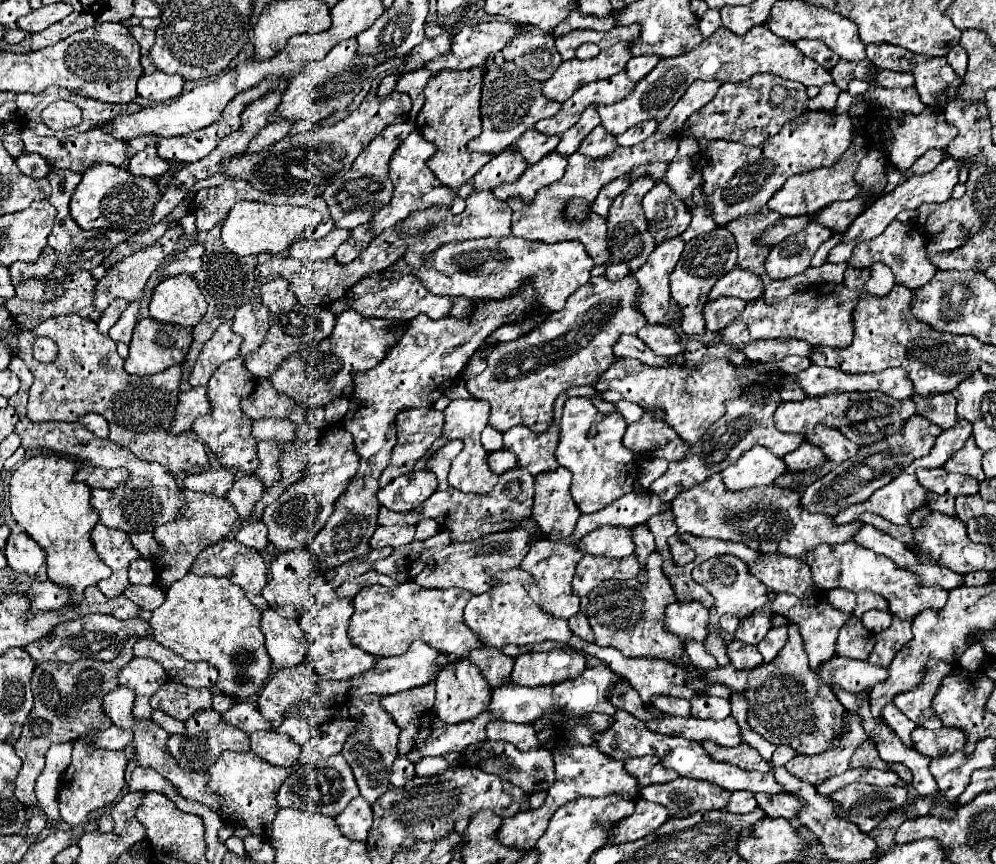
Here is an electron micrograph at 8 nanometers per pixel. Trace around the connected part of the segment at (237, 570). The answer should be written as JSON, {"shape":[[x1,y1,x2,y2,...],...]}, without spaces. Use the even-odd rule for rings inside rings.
{"shape":[[222,539,220,543,212,545,212,547,206,547,198,559,192,563,190,567,192,573,196,575,218,575,218,577,226,577,230,579,232,583,240,585,246,593,246,597,260,609,268,609,268,603,266,599,262,597,262,587,266,585,266,565,264,565,264,559,260,557,260,553,256,549,250,549,250,547,244,547,242,543,236,543,234,539]]}

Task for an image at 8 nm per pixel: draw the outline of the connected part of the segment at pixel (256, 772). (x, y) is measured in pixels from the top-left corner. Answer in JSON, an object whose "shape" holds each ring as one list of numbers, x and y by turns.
{"shape":[[224,751,218,757,218,761,208,769,208,775,210,775,208,789,224,799,224,805,218,813,222,817,224,817,224,813,228,813,230,817,240,815,242,827,250,829,252,835,266,839,272,829,272,819,276,817,276,813,280,809,275,798,278,789,290,775,289,769,270,765,260,759,258,755,252,755,252,751,248,751,248,753]]}

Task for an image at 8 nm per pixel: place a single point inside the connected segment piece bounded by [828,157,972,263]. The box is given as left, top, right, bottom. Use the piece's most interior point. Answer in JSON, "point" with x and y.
{"point":[935,186]}

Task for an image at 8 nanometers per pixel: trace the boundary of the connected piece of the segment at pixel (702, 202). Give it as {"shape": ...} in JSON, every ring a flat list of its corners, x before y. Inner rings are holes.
{"shape":[[702,187,694,189,690,211,692,211,692,223,690,223,688,231,684,231,684,235,680,235,684,241,690,241,690,239,694,239,696,235,702,235,702,233,710,233,718,227,718,223,706,211,706,197,702,193]]}

